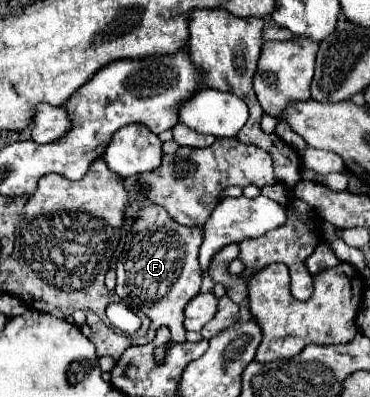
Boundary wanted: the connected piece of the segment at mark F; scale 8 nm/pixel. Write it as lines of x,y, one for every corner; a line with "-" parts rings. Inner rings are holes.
149,205
139,211
125,251
117,261
115,293
125,299
137,297
137,307
151,317
153,325
167,325
177,343
183,343
187,335
183,327
183,309
201,289
201,265
197,259
201,241
203,231
199,227
179,225
163,207

